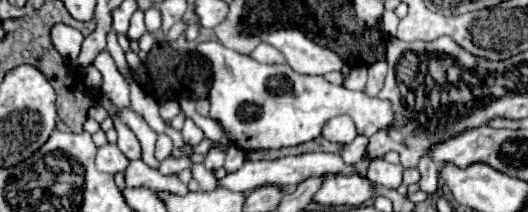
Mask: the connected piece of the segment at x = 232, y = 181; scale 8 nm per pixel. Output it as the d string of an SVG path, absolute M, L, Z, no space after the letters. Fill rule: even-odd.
M310 152L310 154L300 154L300 156L284 156L278 160L270 160L270 162L256 162L256 160L246 160L244 166L238 172L228 174L226 178L220 180L220 186L234 190L234 192L246 192L246 190L254 190L260 186L278 186L278 188L292 188L296 184L300 184L302 180L310 178L310 176L352 176L358 174L354 170L354 166L346 164L342 160L340 154L326 154L326 152Z

